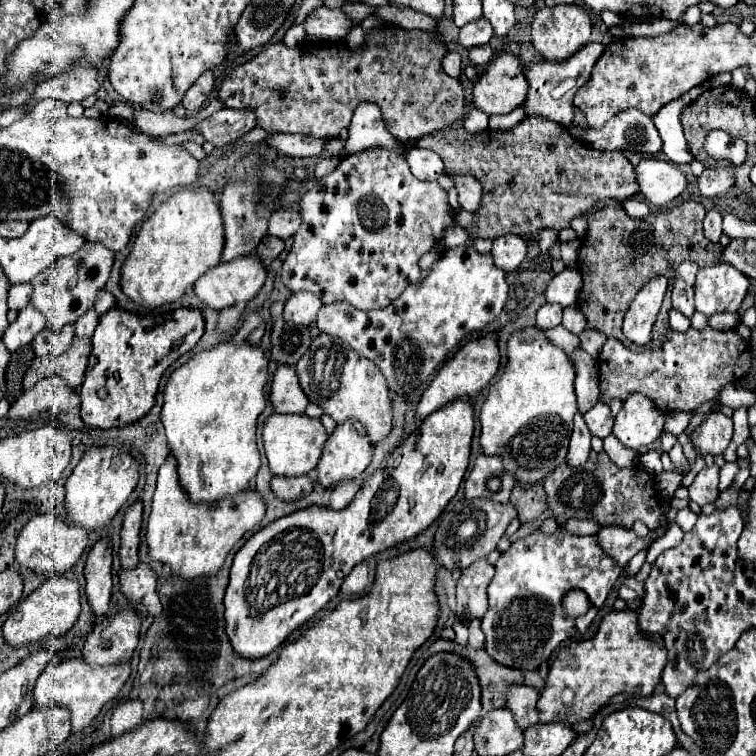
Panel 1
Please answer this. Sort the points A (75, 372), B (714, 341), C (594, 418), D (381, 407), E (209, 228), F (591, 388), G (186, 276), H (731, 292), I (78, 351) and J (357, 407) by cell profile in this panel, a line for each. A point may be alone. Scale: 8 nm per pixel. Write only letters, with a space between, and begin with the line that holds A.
A I
B
C
D J
E G
F
H

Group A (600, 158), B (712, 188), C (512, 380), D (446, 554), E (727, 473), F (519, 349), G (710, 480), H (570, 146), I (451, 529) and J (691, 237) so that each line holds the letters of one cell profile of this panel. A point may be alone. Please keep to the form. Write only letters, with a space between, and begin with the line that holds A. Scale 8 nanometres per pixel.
A H
B
C F
D I
E
G
J

